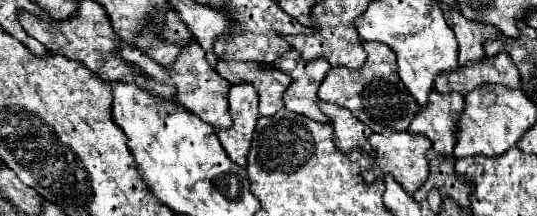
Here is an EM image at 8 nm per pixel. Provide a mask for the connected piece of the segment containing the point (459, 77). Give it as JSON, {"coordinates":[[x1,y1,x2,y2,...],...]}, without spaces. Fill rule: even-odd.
{"coordinates":[[500,51,494,57,482,57,480,61,470,61,456,71,446,71,436,77,434,85,440,93,458,91,466,95,484,83,502,83,512,89,520,87,518,69,506,51]]}

